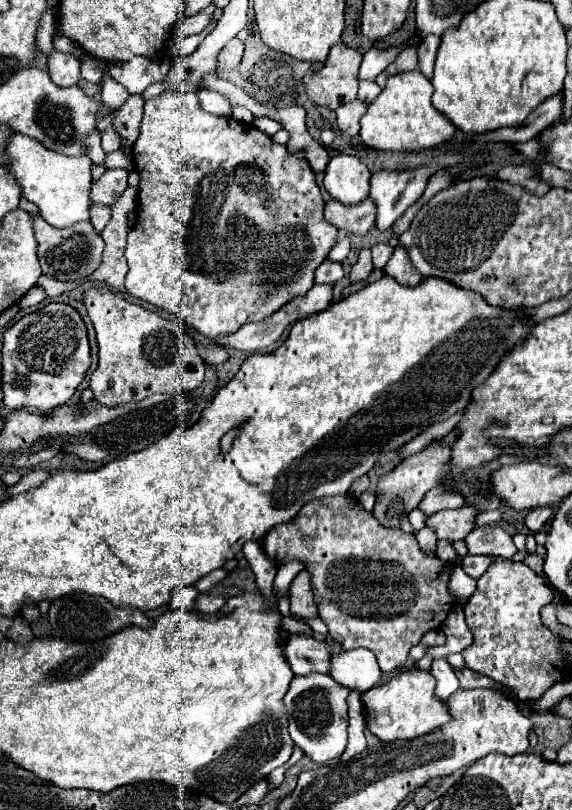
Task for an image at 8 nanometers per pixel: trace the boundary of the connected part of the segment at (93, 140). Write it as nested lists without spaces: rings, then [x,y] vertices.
[[[88,132],[86,136],[84,136],[84,152],[86,152],[86,156],[94,162],[94,164],[102,164],[104,162],[104,150],[102,150],[102,146],[100,146],[100,132]]]

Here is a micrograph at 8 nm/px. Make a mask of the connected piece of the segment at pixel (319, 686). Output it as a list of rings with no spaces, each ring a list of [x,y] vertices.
[[[306,674],[294,676],[290,682],[290,690],[284,696],[284,706],[288,712],[290,736],[296,746],[304,750],[304,754],[318,762],[326,764],[346,750],[346,728],[348,728],[348,706],[346,706],[348,688],[334,682],[326,674]]]

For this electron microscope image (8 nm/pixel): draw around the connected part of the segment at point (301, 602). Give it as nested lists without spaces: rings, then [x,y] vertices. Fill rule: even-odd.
[[[298,574],[290,586],[290,616],[300,620],[316,618],[316,604],[312,598],[310,578],[306,574]]]

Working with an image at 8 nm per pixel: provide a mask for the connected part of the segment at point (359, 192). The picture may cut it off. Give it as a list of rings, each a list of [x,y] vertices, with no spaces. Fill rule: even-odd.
[[[334,156],[324,172],[326,192],[344,206],[356,206],[366,200],[370,170],[354,156]]]

